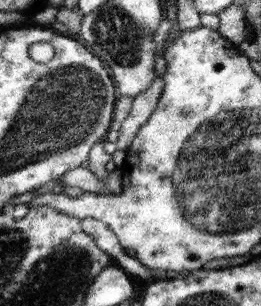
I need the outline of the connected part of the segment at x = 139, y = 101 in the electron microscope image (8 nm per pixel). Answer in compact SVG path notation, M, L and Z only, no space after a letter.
M161 77L155 81L152 87L147 88L147 91L133 98L130 113L121 123L122 128L120 128L118 142L116 142L117 150L126 152L140 128L148 123L148 119L152 117L152 113L158 107L162 87L164 87L164 80Z

